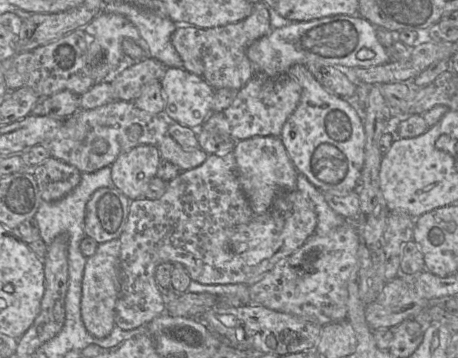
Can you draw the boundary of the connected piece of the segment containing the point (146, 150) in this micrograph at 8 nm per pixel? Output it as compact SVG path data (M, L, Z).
M139 145L129 152L121 152L110 166L114 187L131 201L142 198L148 183L156 176L161 161L160 151L153 145Z

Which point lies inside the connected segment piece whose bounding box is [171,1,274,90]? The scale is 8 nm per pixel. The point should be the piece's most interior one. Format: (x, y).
(218, 55)

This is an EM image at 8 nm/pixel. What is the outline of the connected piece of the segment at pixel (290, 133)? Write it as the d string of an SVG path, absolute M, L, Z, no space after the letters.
M296 64L286 74L295 79L302 89L299 104L285 122L279 137L296 170L322 193L358 192L362 168L365 163L366 134L363 116L352 105L351 101L325 89L307 70L305 65Z

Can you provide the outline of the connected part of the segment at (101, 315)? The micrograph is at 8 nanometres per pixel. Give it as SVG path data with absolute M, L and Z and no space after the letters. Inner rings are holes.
M113 239L98 244L96 252L86 260L81 294L81 318L86 330L96 338L104 338L115 326L115 305L120 290L120 241Z

